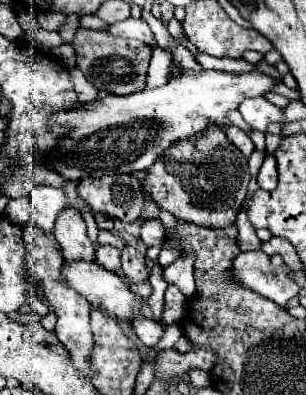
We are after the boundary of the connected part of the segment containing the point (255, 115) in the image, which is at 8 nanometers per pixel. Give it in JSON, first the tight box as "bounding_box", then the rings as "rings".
{"bounding_box":[238,96,282,132],"rings":[[[264,96],[244,100],[240,104],[238,112],[250,124],[250,128],[260,130],[260,132],[266,132],[266,126],[270,122],[282,122],[282,110],[276,108],[274,104],[270,104]]]}

